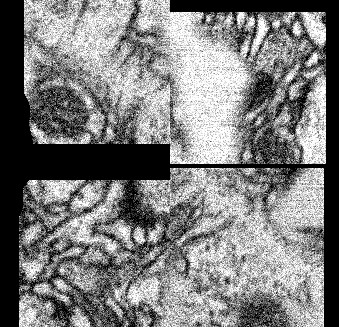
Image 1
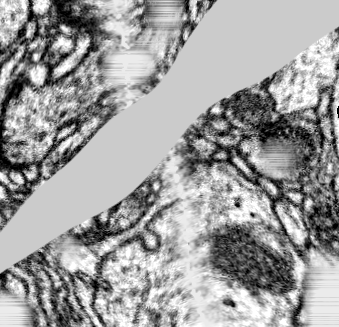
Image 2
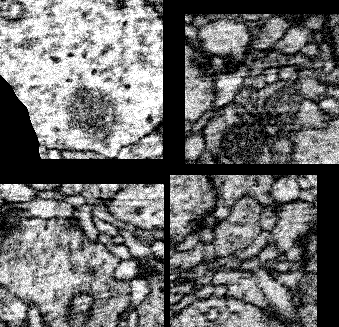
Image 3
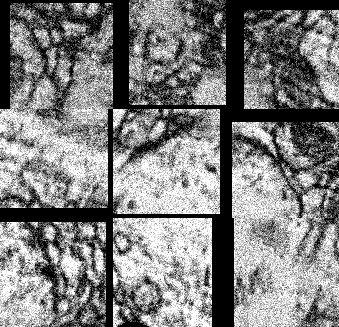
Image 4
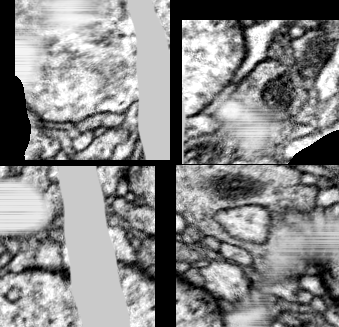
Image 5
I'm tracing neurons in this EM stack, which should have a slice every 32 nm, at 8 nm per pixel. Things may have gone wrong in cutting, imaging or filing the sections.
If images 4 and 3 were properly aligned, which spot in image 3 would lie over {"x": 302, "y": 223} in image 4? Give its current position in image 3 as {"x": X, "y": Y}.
{"x": 113, "y": 151}

